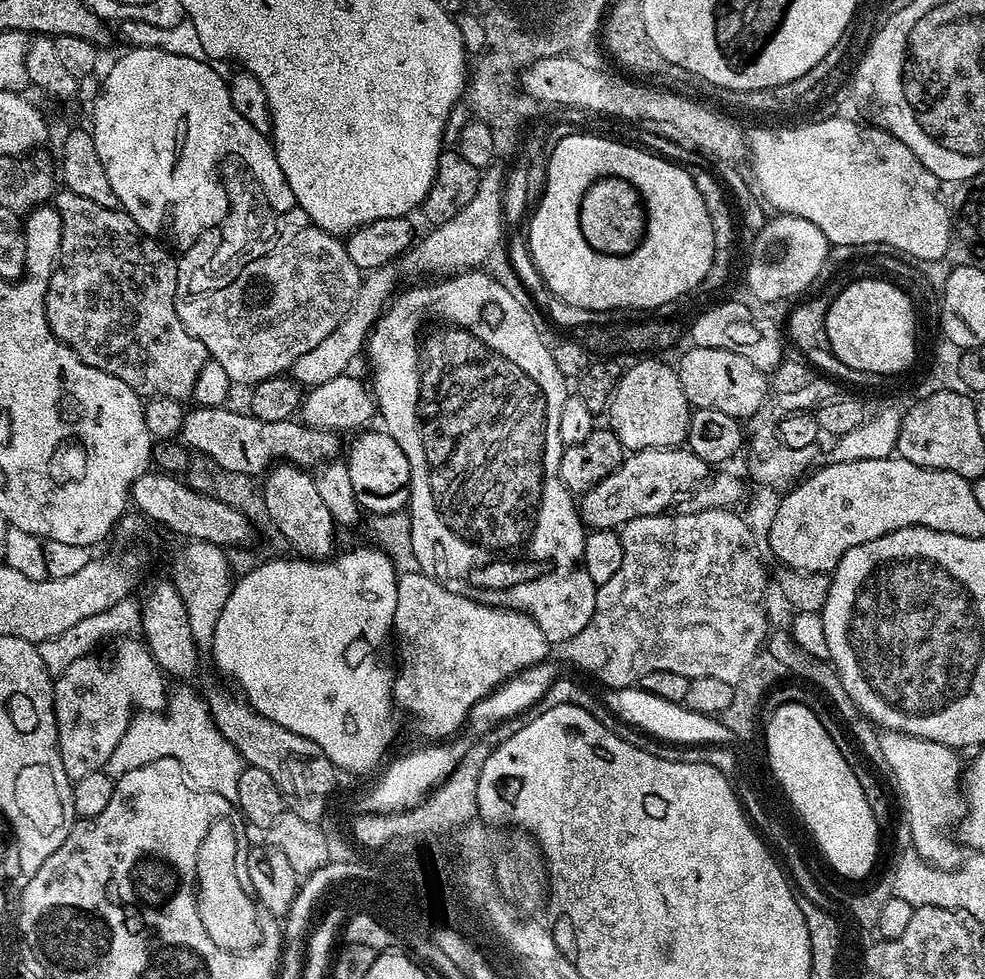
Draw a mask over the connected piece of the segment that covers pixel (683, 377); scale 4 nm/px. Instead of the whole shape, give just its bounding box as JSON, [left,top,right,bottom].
[678,347,770,422]

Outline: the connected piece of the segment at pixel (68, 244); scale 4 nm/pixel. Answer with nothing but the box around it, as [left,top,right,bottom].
[44,190,210,401]

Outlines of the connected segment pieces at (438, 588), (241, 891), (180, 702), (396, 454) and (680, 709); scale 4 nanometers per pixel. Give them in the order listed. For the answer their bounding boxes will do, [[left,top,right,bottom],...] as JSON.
[[392,571,550,738],[196,819,261,952],[103,688,245,802],[346,430,412,518],[606,687,734,746]]

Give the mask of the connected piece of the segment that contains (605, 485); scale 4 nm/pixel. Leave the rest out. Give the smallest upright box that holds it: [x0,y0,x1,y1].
[578,446,710,529]

